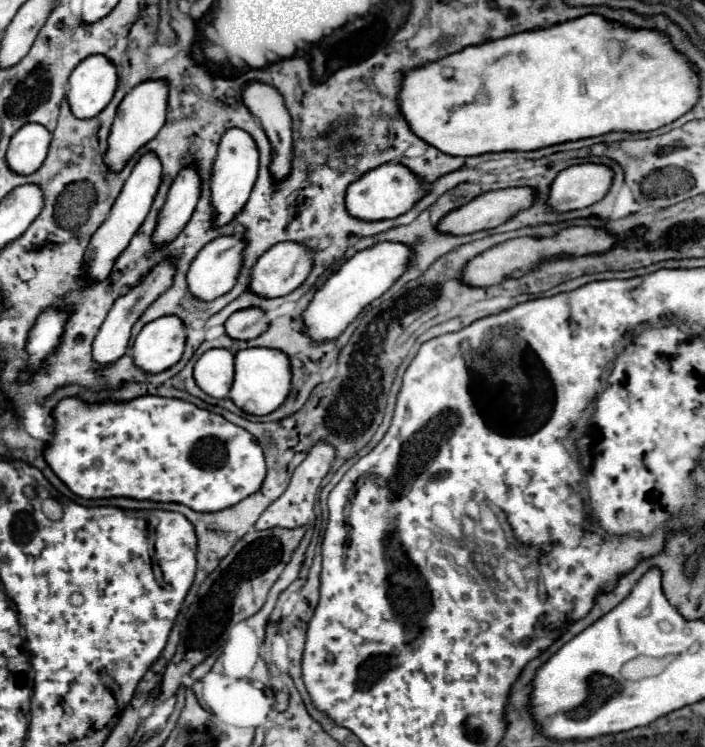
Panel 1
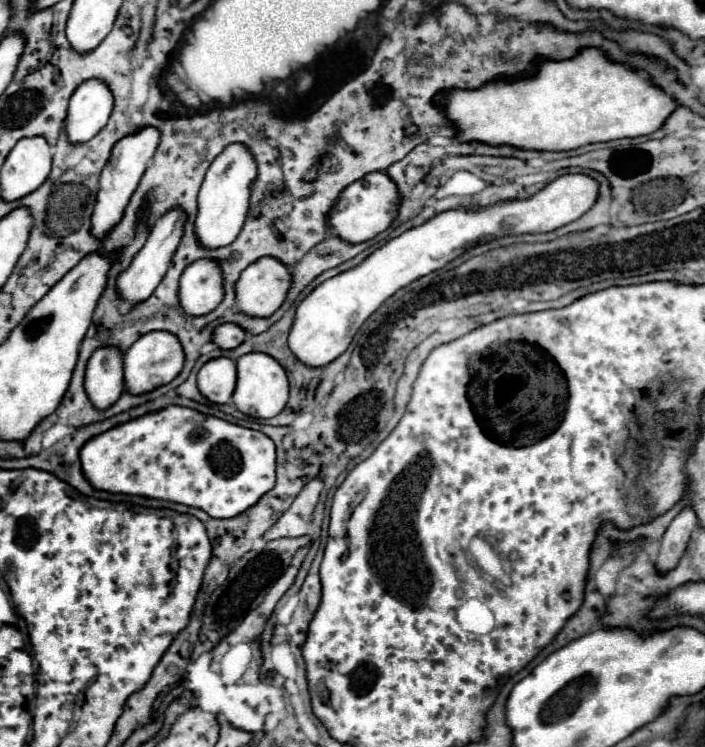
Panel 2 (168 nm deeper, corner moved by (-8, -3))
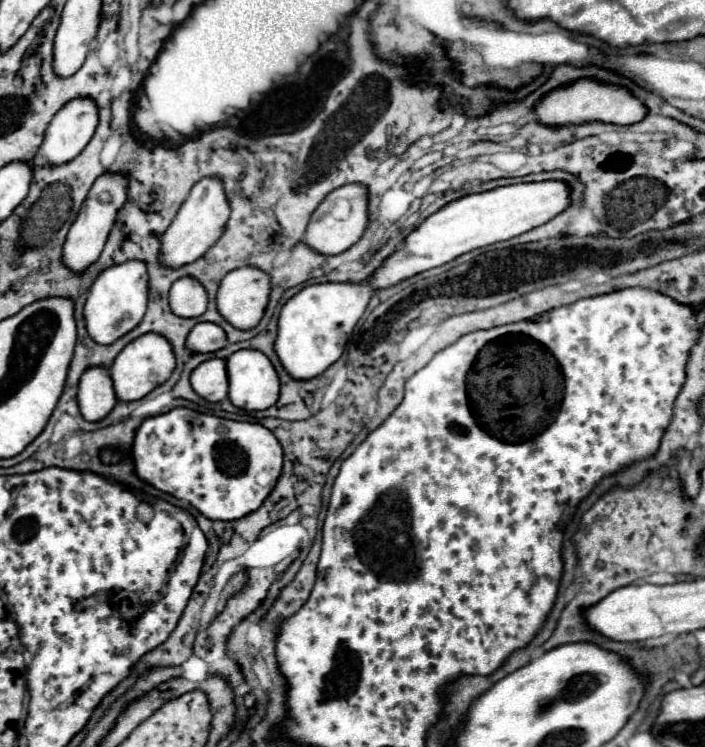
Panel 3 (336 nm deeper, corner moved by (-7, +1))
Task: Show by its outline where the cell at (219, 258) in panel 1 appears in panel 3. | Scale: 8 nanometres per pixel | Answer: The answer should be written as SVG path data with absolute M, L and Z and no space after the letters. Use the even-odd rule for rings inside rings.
M179 278L169 292L171 310L183 318L197 318L207 310L207 290L197 278Z

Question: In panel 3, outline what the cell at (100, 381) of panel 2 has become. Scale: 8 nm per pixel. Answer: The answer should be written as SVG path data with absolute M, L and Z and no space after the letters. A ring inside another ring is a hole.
M93 366L85 370L79 380L79 408L85 420L97 422L105 418L113 406L117 404L117 394L113 388L113 380L105 366Z

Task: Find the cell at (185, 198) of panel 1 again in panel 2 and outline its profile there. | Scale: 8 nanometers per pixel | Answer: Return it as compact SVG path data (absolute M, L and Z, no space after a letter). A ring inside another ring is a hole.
M170 210L170 214L164 214L162 218L158 218L158 222L154 222L154 228L148 236L148 242L134 256L130 266L118 274L118 278L114 282L116 294L124 302L130 302L132 306L136 306L136 304L140 304L152 296L152 292L156 290L156 286L160 284L160 280L166 274L166 266L170 266L170 258L174 256L176 246L180 244L180 236L184 232L184 220L186 220L186 216L182 214L182 210Z

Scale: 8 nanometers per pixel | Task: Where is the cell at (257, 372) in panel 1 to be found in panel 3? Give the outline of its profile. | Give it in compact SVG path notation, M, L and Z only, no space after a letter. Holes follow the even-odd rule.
M239 350L227 358L229 400L243 410L267 410L281 390L277 372L259 350Z

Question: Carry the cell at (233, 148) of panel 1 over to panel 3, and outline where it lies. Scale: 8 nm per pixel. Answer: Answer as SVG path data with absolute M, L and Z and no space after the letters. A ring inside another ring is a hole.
M203 178L201 182L197 182L185 204L179 208L175 220L163 234L161 262L165 266L179 268L201 258L217 242L217 238L221 238L221 230L225 230L225 222L229 222L229 214L231 214L231 206L221 178Z

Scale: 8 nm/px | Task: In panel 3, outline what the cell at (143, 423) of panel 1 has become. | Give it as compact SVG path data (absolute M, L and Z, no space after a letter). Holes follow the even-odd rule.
M173 408L165 414L145 418L143 424L135 430L135 438L129 452L123 452L119 448L101 450L101 462L105 464L119 464L127 456L133 458L135 474L143 482L151 484L153 488L165 494L187 500L209 520L237 520L257 510L273 490L283 466L281 444L265 426L255 422L233 422L209 414L199 414L189 408Z

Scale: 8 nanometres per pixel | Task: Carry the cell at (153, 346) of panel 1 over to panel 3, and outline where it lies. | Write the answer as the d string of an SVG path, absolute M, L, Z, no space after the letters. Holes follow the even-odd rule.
M143 334L141 338L135 338L133 342L129 342L119 352L119 356L115 358L115 362L111 366L111 378L113 378L117 398L125 400L125 402L141 400L153 388L167 382L169 376L173 374L173 370L175 370L175 354L173 354L173 348L169 346L169 342L165 342L165 338L161 338L161 334Z

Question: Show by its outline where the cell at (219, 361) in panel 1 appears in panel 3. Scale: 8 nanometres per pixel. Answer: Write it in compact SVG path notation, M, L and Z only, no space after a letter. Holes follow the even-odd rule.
M211 358L201 362L191 374L191 386L201 398L209 402L225 400L229 392L229 376L225 360Z

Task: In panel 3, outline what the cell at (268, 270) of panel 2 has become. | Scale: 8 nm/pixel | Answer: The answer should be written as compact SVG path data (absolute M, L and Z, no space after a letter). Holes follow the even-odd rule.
M243 266L237 270L231 270L217 292L217 308L221 316L231 322L235 328L247 330L259 324L259 320L265 314L265 308L269 304L269 294L271 294L271 278L263 270L257 270L255 266Z

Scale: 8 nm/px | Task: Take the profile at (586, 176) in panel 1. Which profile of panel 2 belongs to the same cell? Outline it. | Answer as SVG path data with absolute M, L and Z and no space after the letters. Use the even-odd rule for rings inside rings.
M564 174L546 184L536 194L522 200L504 200L478 210L440 212L428 222L410 228L398 238L386 242L360 266L316 286L296 308L294 322L288 334L288 346L304 366L322 368L336 360L342 352L346 352L354 334L366 322L366 318L400 288L434 270L444 268L476 244L484 244L502 236L552 232L564 224L570 224L578 220L586 210L590 210L596 198L596 180L586 174Z

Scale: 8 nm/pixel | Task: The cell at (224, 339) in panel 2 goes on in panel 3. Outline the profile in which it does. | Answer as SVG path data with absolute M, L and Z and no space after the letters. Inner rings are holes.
M199 322L187 336L187 348L191 352L217 352L225 344L225 330L213 322Z

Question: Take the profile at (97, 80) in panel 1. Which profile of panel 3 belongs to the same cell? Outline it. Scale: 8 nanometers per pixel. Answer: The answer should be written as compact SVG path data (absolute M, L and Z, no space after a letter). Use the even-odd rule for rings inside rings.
M73 98L73 102L67 102L51 120L45 140L37 150L37 162L45 166L55 166L55 164L73 160L95 134L97 122L99 122L99 114L97 114L97 104L93 102L93 98Z

